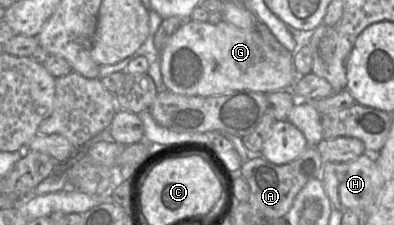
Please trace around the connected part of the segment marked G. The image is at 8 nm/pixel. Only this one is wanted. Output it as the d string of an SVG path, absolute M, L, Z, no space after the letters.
M188 20L171 36L159 55L163 86L171 93L181 96L210 97L235 91L269 94L291 90L298 78L293 67L292 57L284 57L274 50L256 29L242 29L228 22L211 24Z

